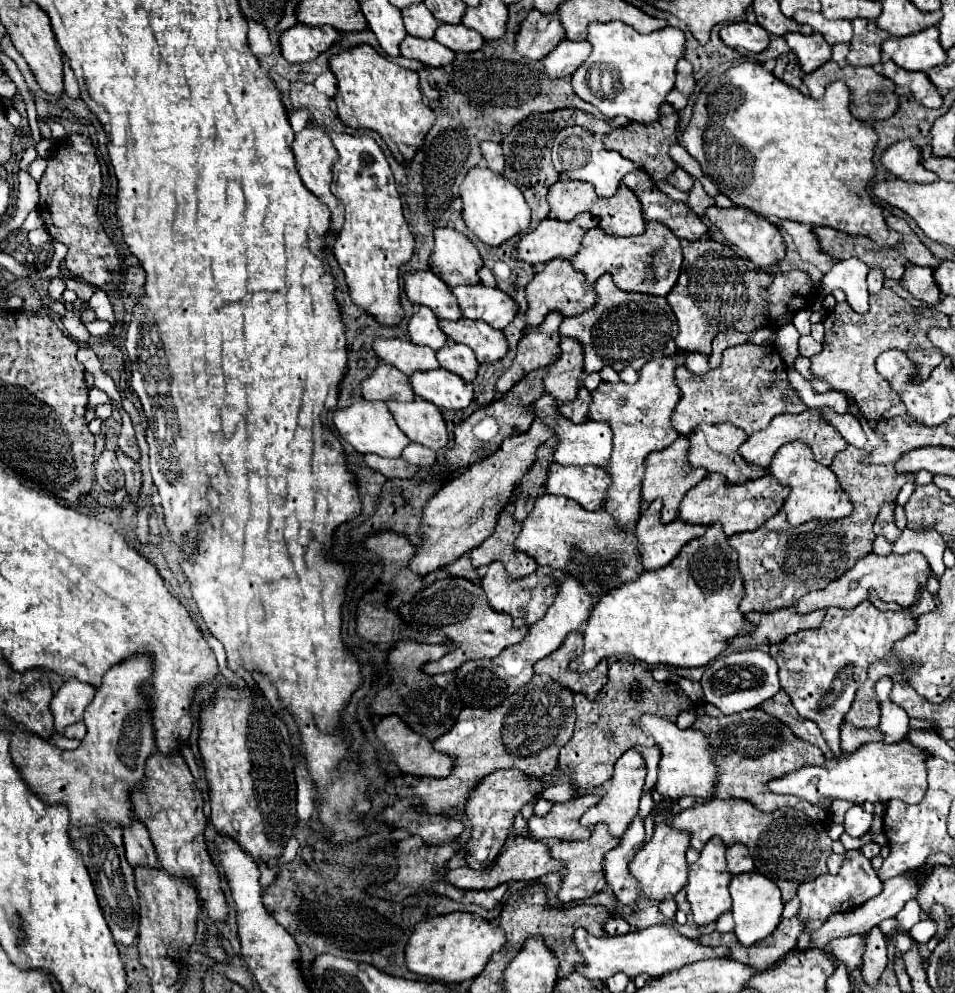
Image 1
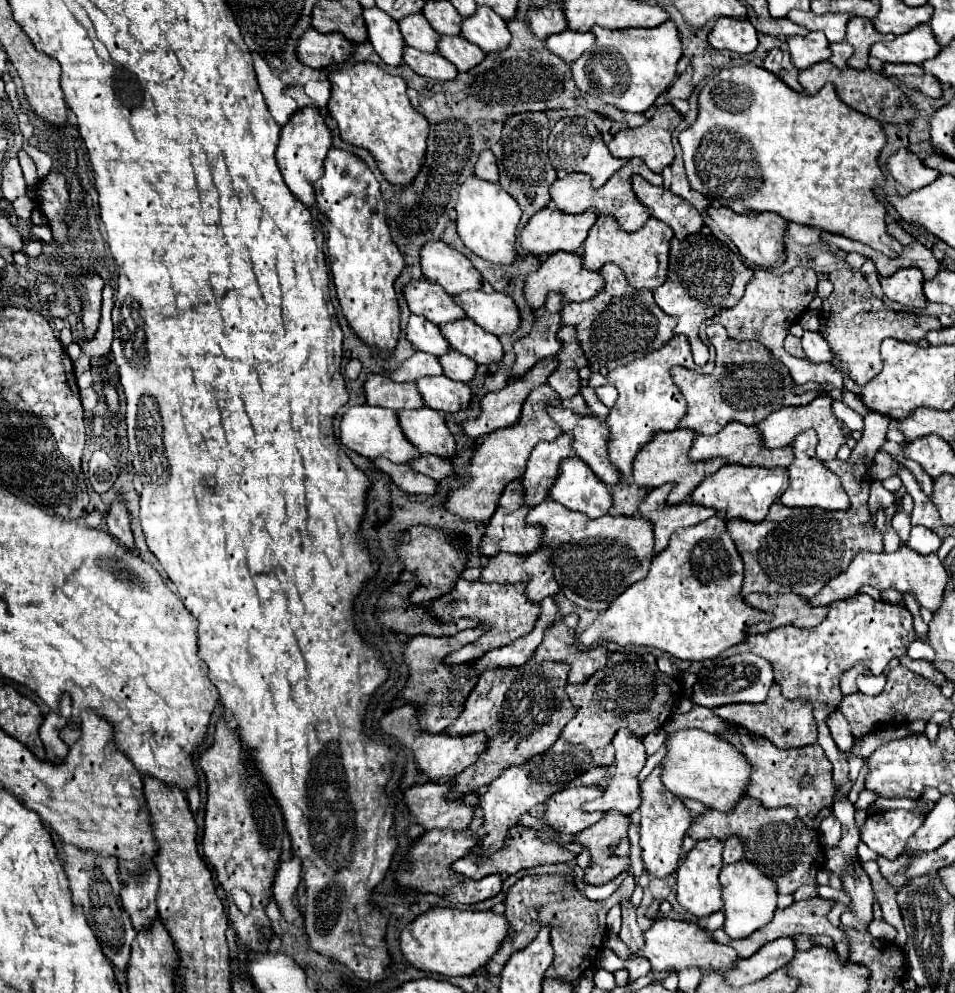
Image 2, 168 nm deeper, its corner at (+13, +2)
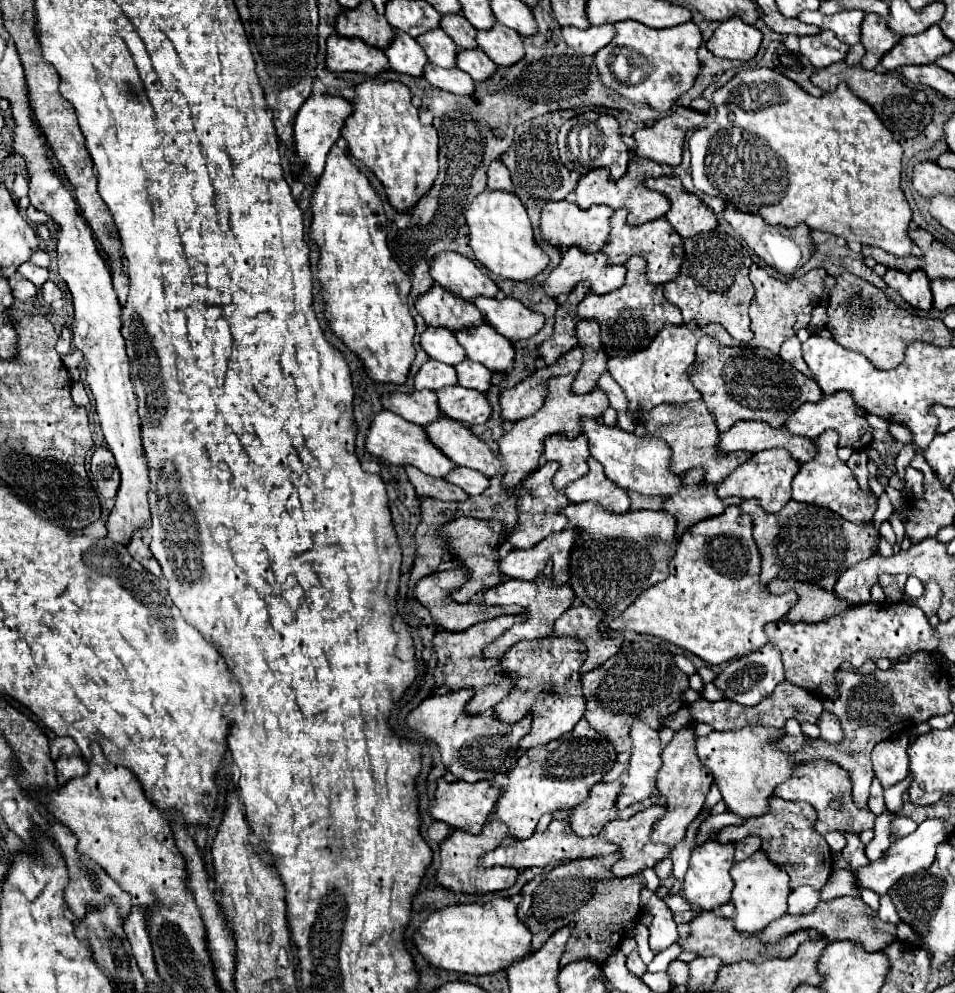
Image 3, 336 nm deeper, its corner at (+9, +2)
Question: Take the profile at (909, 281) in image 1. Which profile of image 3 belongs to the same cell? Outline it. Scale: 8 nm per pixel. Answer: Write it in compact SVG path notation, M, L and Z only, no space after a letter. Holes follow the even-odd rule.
M889 269L883 279L889 287L897 289L903 295L903 299L915 309L931 309L931 281L921 269L915 269L911 273Z

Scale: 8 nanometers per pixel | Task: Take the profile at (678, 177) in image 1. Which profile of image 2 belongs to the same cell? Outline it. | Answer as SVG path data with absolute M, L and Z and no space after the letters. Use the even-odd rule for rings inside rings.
M631 159L623 169L619 169L603 187L593 189L591 187L591 177L583 175L583 173L569 173L563 179L557 179L549 193L551 193L551 201L555 203L555 207L563 213L583 213L587 209L595 209L599 215L611 215L617 219L619 227L627 233L635 233L637 229L641 229L641 225L651 217L649 211L635 199L635 193L631 191L631 175L639 173L643 179L647 181L657 181L663 183L663 177L659 173L653 173L641 159Z

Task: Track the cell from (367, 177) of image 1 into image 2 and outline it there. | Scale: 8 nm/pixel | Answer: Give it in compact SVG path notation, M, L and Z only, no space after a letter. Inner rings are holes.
M331 147L325 161L325 173L315 183L317 195L317 219L327 229L327 257L331 263L333 283L337 289L337 297L343 309L345 319L349 321L351 329L369 345L383 349L383 357L395 347L399 337L399 305L395 297L393 283L405 267L403 255L399 253L395 241L391 239L391 231L385 221L385 203L379 191L379 181L375 179L369 165L359 159L355 153Z

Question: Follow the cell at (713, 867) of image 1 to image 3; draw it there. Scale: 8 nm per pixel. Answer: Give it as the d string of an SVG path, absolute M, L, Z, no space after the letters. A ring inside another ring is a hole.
M709 839L693 849L685 883L683 883L683 895L691 905L703 911L711 911L717 905L729 903L733 891L733 879L729 875L729 869L733 867L733 851L735 851L733 843L719 843L715 839Z

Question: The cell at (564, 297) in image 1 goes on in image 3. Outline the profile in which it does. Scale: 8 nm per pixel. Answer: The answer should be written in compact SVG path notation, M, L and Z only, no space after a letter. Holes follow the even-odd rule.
M569 247L563 261L545 281L545 293L549 297L559 297L569 293L579 281L591 281L591 291L605 295L615 291L625 283L625 265L609 265L603 251L585 253L579 247Z

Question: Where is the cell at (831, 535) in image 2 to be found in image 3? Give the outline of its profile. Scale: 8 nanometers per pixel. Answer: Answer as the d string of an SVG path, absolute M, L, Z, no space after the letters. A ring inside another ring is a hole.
M757 499L743 501L741 509L751 513L755 521L753 537L763 557L761 565L763 585L767 585L771 579L793 579L793 581L809 581L827 591L833 591L839 575L845 569L871 557L871 547L875 543L873 525L867 527L855 525L829 509L799 501L789 501L779 513L763 511Z

